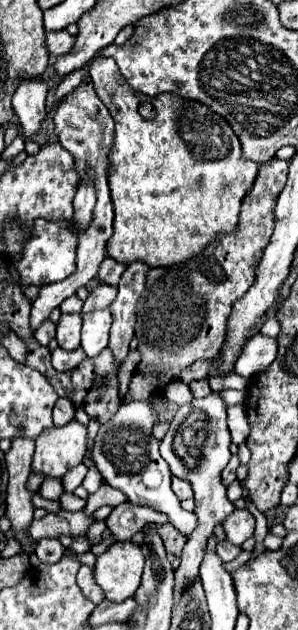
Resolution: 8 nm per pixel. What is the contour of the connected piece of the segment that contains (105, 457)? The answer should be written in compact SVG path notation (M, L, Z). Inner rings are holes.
M156 399L132 401L132 403L122 401L118 411L112 415L112 419L100 425L94 445L90 449L90 457L98 467L98 471L102 473L104 483L122 491L128 497L128 503L152 507L168 515L168 523L174 525L184 537L188 537L198 527L198 519L194 511L182 509L180 499L174 495L170 487L172 481L170 467L158 453L160 441L152 435L152 429L156 425L154 407L156 407Z

